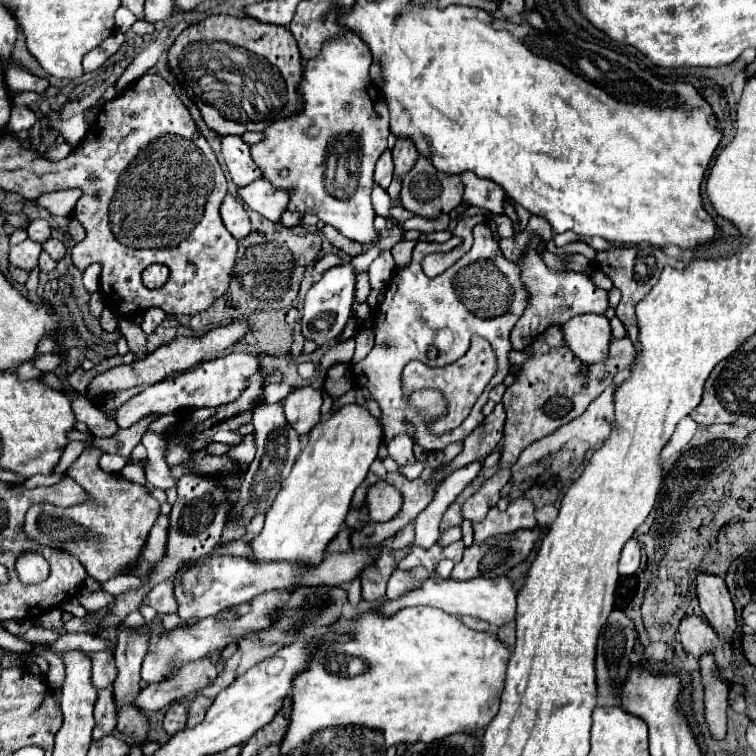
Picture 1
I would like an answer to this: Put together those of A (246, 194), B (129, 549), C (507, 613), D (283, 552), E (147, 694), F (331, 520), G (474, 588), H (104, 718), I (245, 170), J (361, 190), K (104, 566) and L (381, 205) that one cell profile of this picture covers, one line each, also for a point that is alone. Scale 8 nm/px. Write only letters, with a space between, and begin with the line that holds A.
A
B K
C G
D F
E
H
I
J
L

